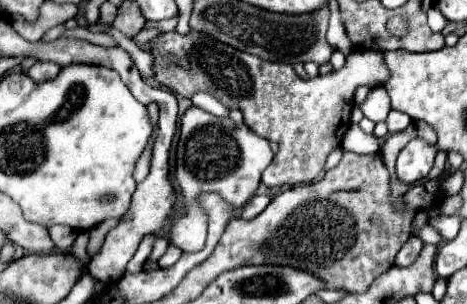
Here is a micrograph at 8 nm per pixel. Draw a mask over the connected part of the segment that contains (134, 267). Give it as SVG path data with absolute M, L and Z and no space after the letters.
M145 236L143 237L139 247L126 266L126 271L130 273L137 273L143 269L144 263L147 261L156 236Z

